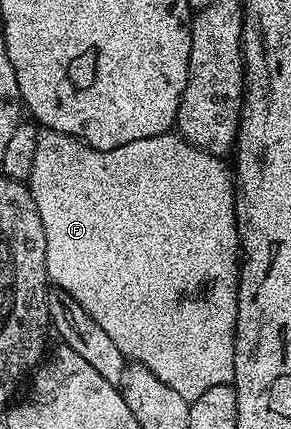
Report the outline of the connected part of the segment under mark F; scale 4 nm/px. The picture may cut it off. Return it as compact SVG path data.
M39 130L36 141L36 158L32 161L32 173L28 186L36 201L40 221L44 225L46 242L46 274L55 288L68 293L82 308L116 341L116 349L127 360L143 363L164 385L176 389L180 397L194 400L216 385L234 382L234 330L236 329L236 309L238 308L238 273L240 270L240 244L238 242L238 222L234 212L234 176L226 167L225 158L209 155L194 147L177 133L167 133L156 137L144 137L144 141L128 141L120 149L97 151L82 140L59 131Z

